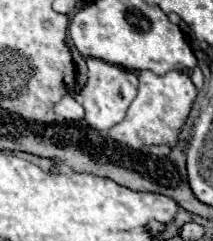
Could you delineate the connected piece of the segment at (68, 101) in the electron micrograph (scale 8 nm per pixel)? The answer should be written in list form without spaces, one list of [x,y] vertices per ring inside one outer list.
[[[68,95],[54,107],[54,111],[56,111],[56,117],[58,117],[58,119],[82,119],[82,117],[84,117],[82,105],[76,103],[76,101],[74,101],[72,97],[68,97]]]

